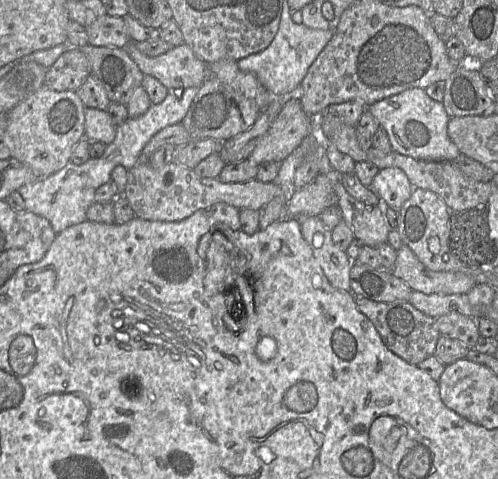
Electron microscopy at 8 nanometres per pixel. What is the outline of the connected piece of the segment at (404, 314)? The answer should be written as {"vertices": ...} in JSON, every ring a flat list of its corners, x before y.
{"vertices":[[356,297,356,305,375,326,385,346,409,364,417,365,435,352,441,336,435,318,416,309,410,301,376,302,363,297]]}

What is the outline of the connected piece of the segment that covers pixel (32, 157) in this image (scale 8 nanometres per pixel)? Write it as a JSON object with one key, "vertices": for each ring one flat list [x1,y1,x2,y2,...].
{"vertices":[[43,85,8,113,7,139,11,157,28,166,38,178,61,170,77,143,85,137,85,109,76,91,55,91]]}

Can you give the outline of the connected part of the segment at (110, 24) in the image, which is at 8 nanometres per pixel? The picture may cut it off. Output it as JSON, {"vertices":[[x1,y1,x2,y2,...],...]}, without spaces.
{"vertices":[[105,14,85,28,93,46,124,48,130,41,123,17]]}

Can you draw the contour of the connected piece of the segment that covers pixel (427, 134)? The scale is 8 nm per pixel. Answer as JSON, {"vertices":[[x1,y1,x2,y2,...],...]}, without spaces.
{"vertices":[[411,88,366,108,387,132,392,151,428,161,454,161,462,155,447,132,448,116,442,102,431,99,422,88]]}

